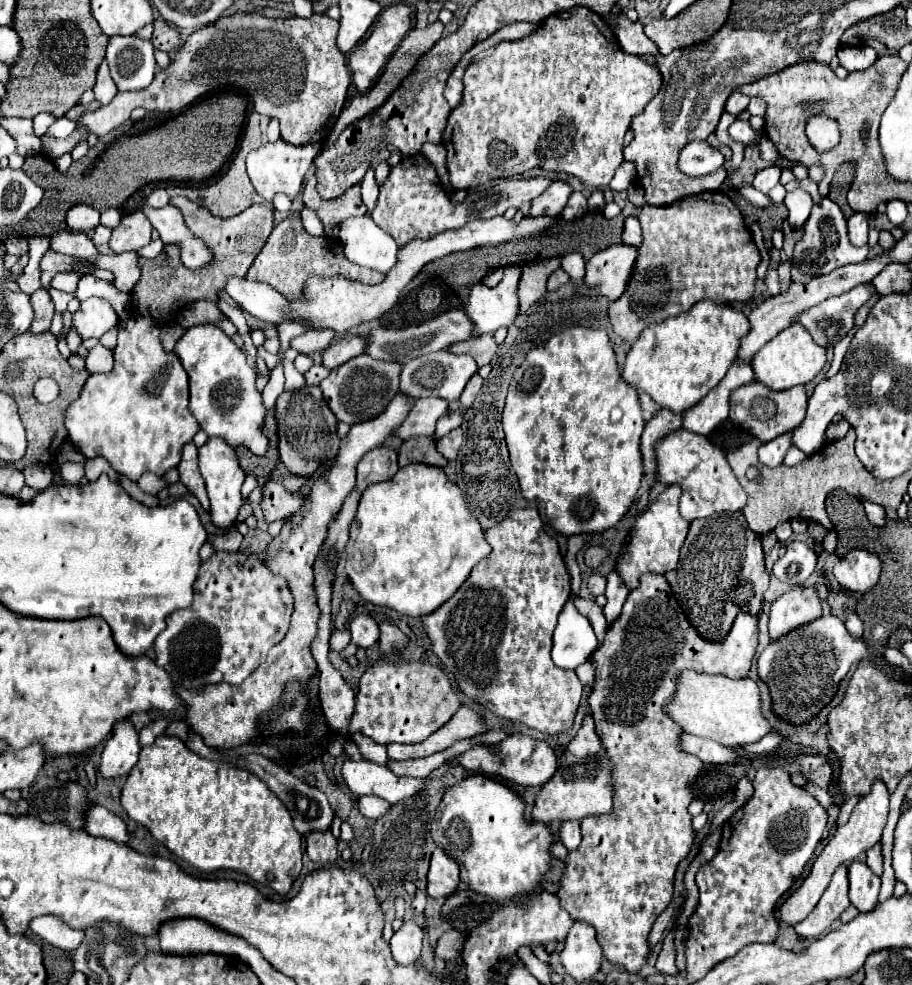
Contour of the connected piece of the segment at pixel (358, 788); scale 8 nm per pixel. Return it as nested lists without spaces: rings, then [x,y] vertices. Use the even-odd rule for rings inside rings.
[[[350,758],[342,762],[342,778],[350,792],[358,796],[378,796],[390,804],[412,796],[412,792],[418,792],[422,786],[422,780],[396,776],[382,764],[368,760],[354,762]]]

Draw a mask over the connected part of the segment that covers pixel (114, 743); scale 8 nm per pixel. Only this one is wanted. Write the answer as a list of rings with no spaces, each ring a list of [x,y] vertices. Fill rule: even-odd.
[[[124,720],[116,724],[116,730],[112,732],[112,738],[108,738],[102,762],[100,762],[100,776],[102,778],[120,778],[126,776],[138,762],[138,732],[134,726]]]

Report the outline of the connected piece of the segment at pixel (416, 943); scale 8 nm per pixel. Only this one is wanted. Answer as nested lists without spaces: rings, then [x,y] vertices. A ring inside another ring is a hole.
[[[406,920],[390,940],[394,960],[402,966],[410,966],[412,962],[416,962],[422,950],[422,938],[424,928],[416,920]]]

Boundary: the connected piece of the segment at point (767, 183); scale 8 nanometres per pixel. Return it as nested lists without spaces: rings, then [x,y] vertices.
[[[768,166],[756,174],[752,186],[756,190],[760,190],[762,194],[768,194],[780,182],[780,174],[782,174],[782,170],[778,166]]]

